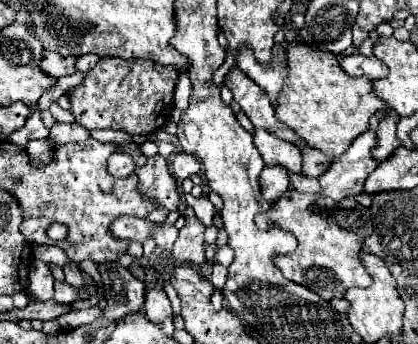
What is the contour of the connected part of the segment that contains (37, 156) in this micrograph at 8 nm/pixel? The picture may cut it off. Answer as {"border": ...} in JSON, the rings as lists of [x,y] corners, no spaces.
{"border":[[[30,140],[26,144],[26,150],[28,150],[32,166],[43,168],[48,165],[54,158],[52,148],[54,148],[54,144],[50,140]]]}

